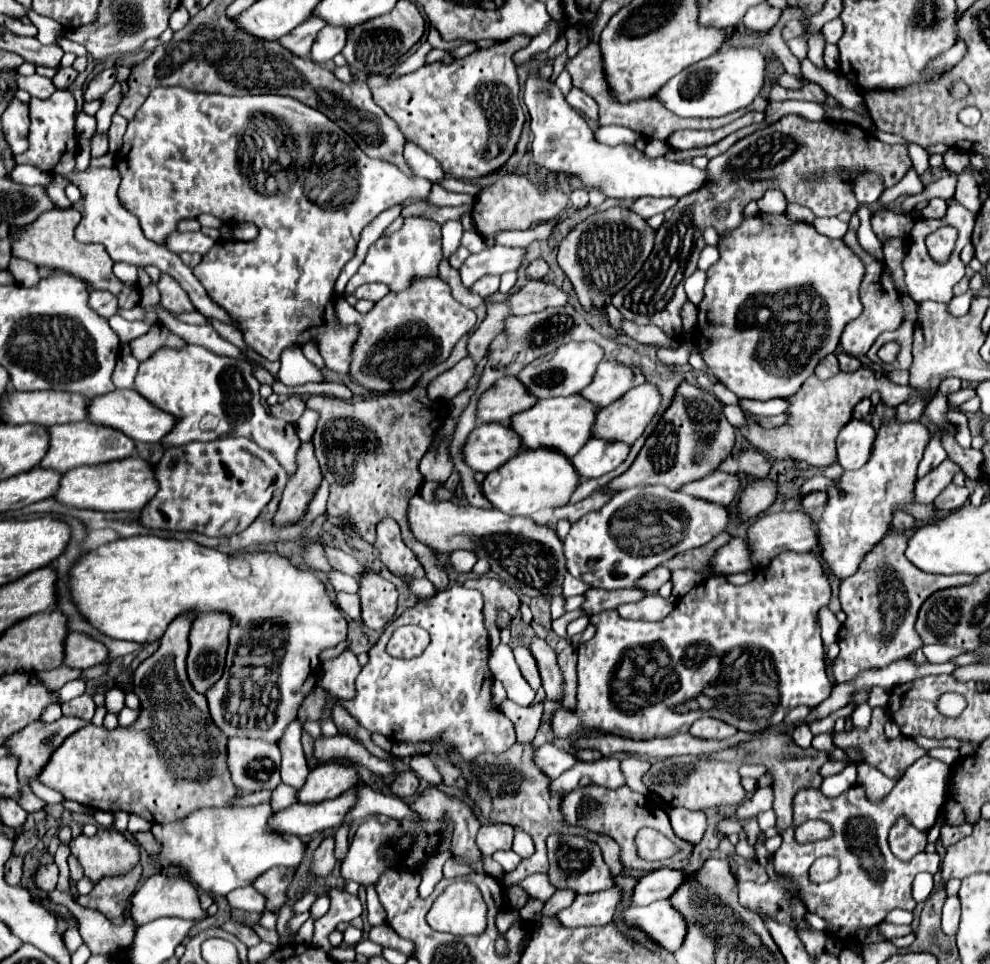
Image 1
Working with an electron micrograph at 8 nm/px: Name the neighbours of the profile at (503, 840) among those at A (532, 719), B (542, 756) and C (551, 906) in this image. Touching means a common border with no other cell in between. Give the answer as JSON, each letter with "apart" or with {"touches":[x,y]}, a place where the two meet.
{"A":"apart","B":"apart","C":"apart"}

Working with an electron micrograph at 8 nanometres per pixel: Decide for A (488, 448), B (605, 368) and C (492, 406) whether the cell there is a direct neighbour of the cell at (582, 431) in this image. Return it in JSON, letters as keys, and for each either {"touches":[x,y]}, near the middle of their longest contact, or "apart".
{"A":{"touches":[517,435]},"B":{"touches":[589,400]},"C":{"touches":[522,411]}}

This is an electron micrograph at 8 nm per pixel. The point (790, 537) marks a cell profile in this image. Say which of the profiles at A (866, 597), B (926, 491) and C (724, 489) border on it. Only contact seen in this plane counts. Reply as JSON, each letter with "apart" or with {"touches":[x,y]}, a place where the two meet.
{"A":"apart","B":"apart","C":"apart"}

